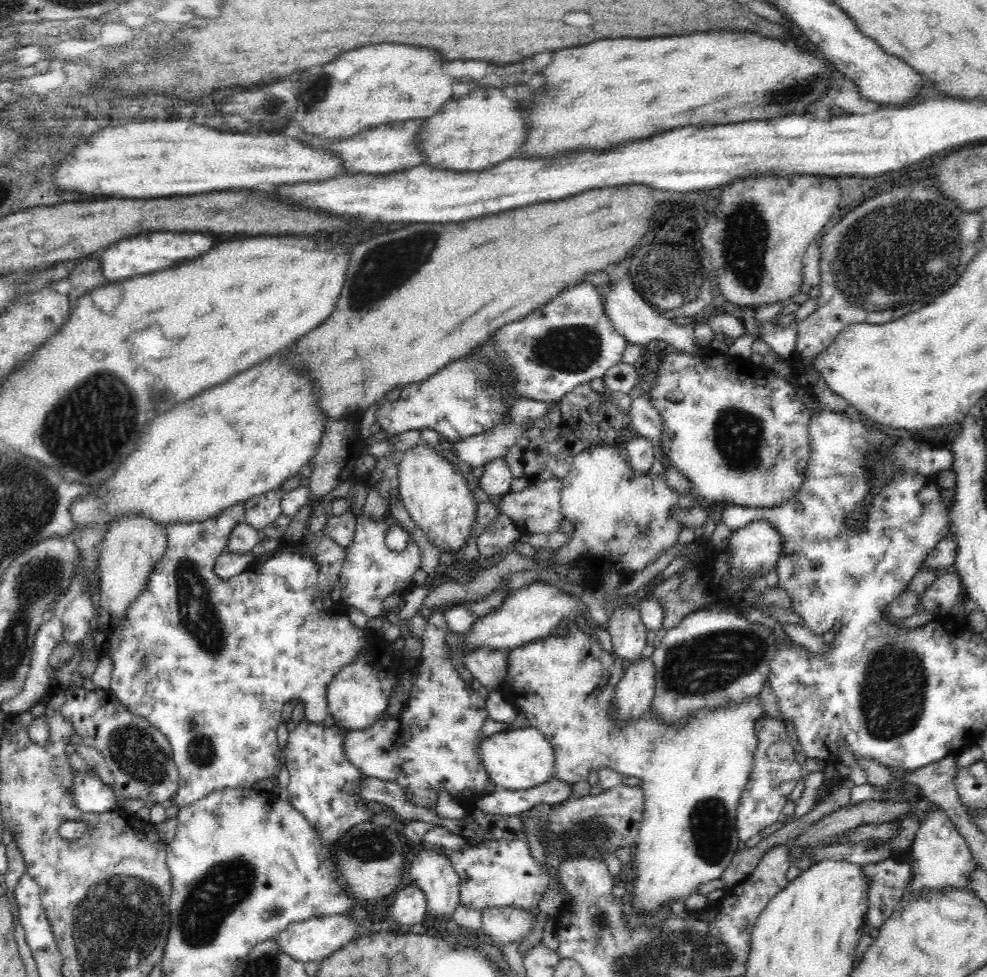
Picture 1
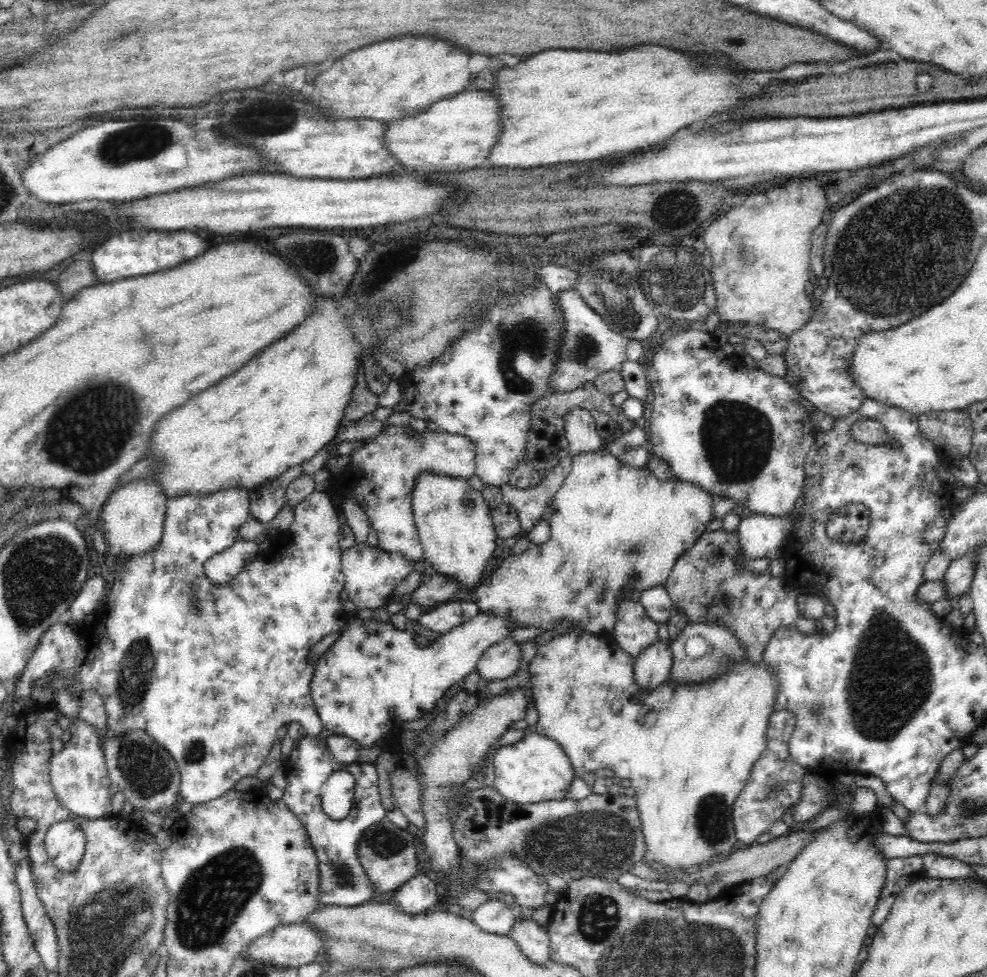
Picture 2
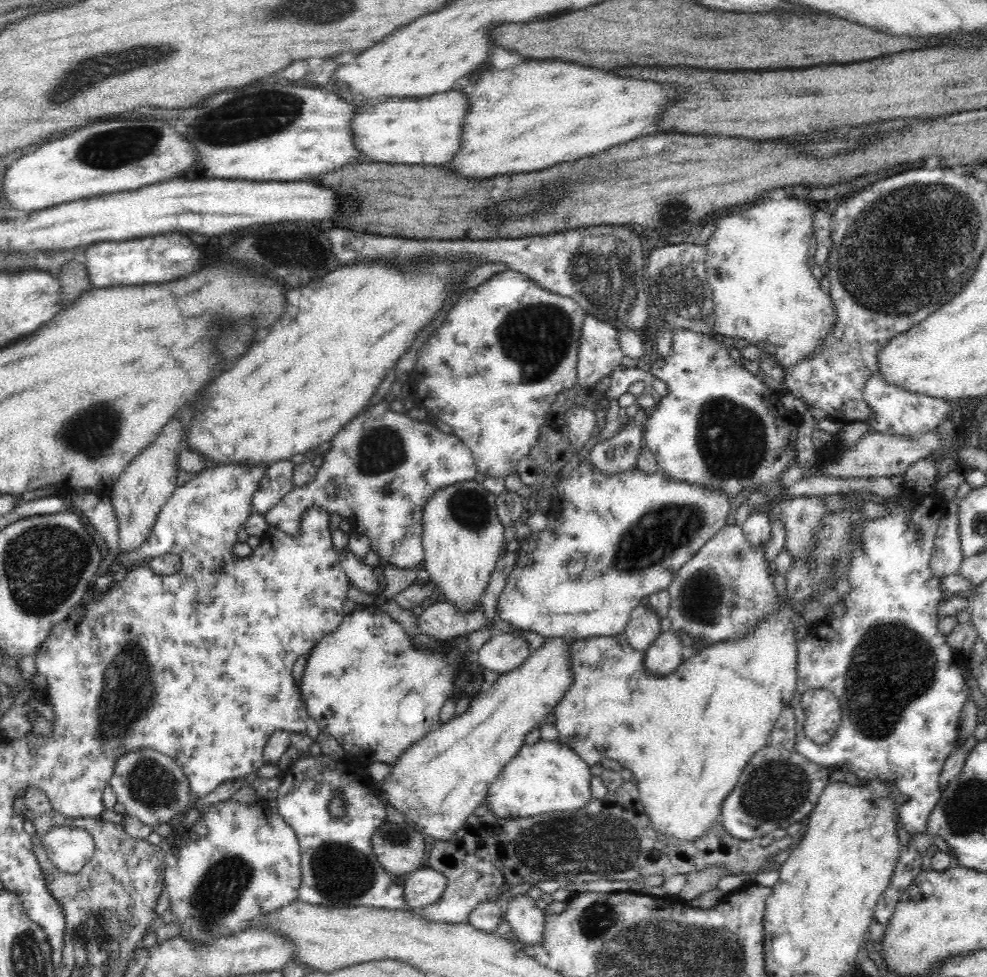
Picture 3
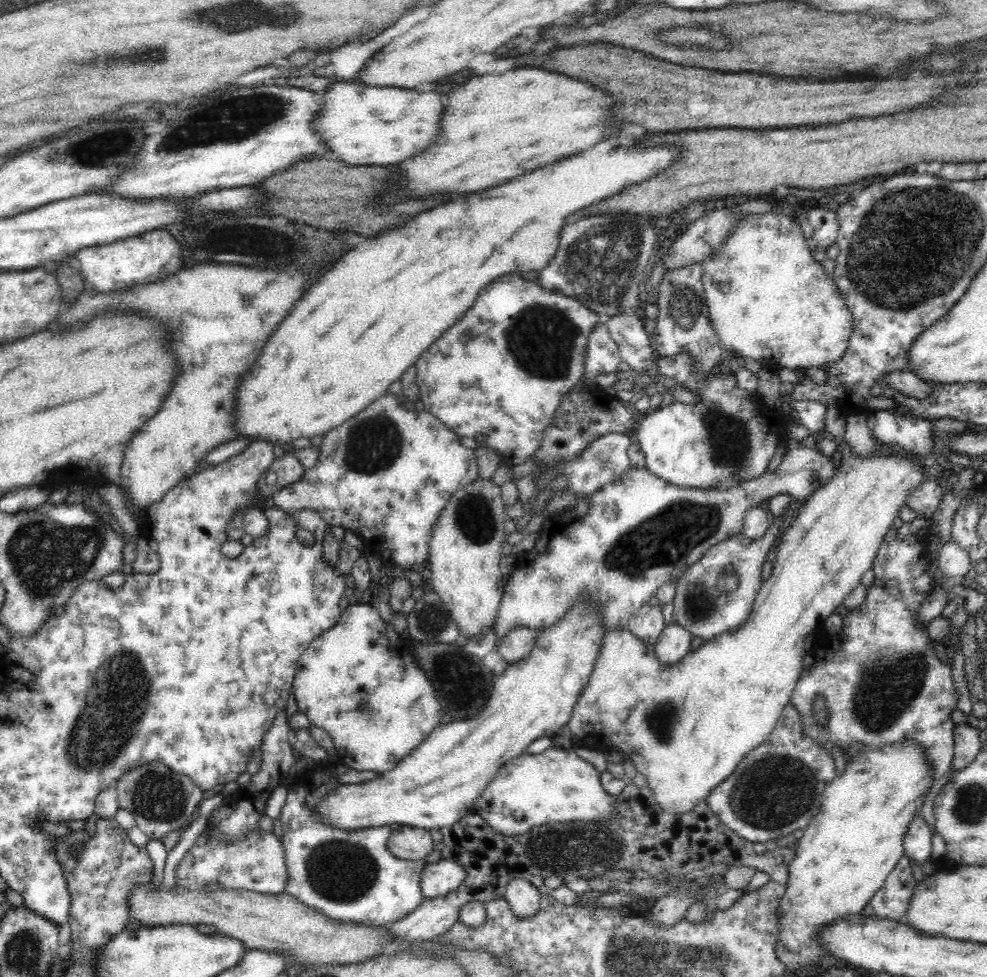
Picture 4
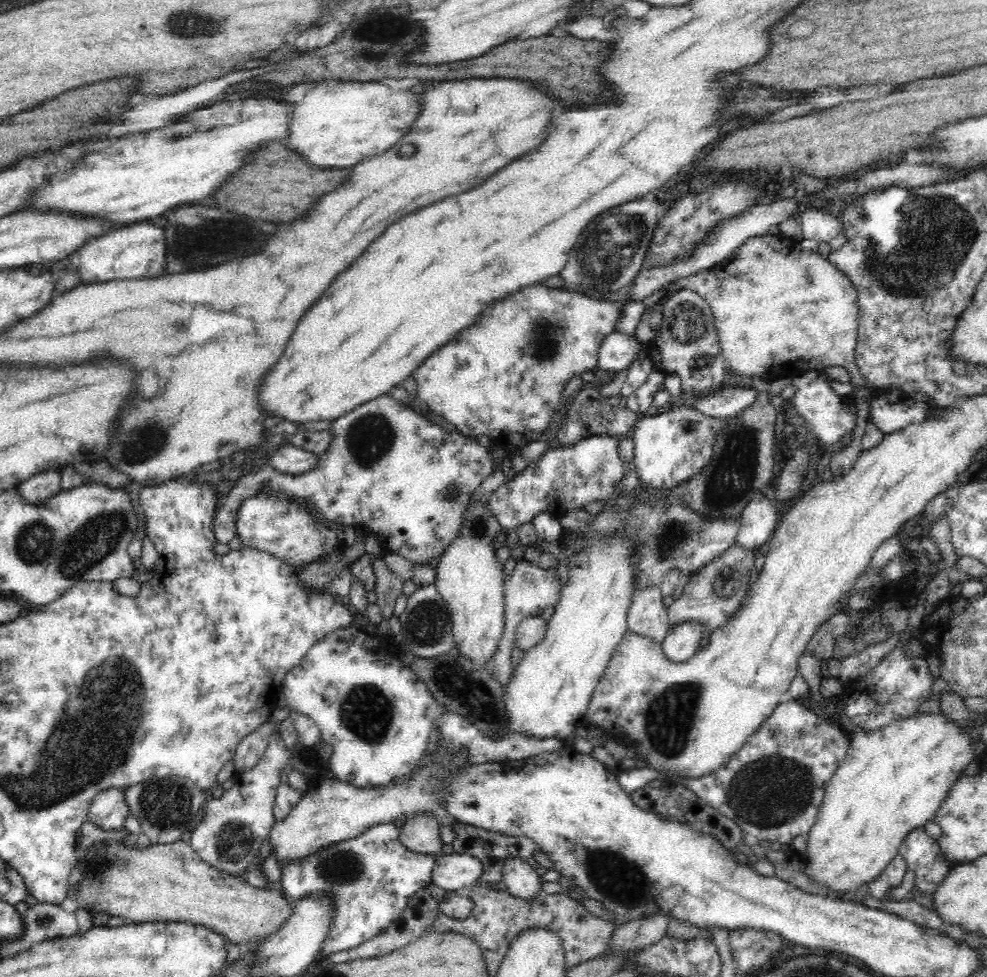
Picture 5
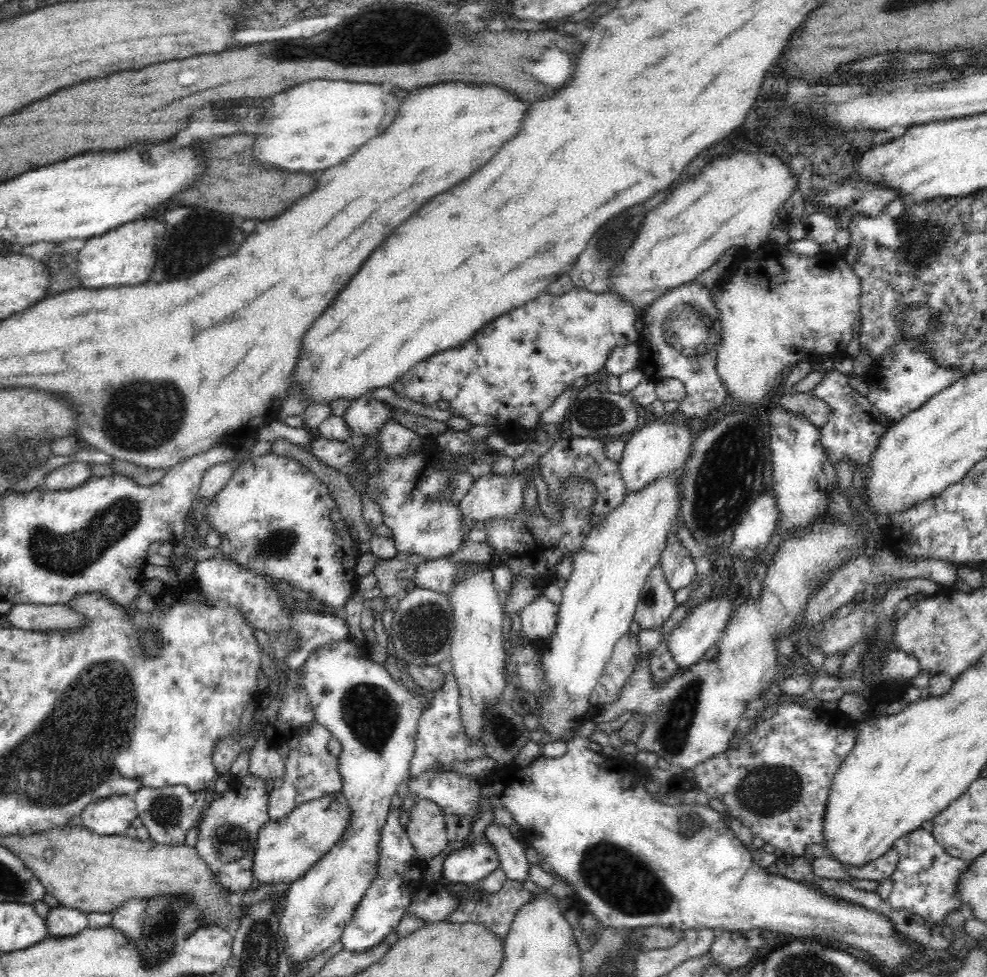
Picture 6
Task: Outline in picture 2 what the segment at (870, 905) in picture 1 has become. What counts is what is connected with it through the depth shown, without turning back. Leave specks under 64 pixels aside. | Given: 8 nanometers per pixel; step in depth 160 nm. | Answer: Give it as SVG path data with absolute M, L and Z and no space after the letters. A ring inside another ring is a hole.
M920 855L886 859L886 878L870 918L871 923L879 927L889 915L898 895L924 876L925 869Z

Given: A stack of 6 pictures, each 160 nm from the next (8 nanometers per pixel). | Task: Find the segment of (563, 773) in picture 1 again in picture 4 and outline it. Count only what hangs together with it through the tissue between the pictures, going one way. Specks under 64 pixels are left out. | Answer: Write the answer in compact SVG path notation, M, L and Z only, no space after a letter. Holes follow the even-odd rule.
M845 453L836 474L824 486L815 490L814 494L803 501L804 506L802 506L798 518L792 522L790 528L786 530L786 534L782 536L782 542L778 546L774 572L758 591L752 612L746 622L735 631L722 633L720 636L716 636L714 640L706 641L701 648L690 652L676 664L662 665L656 657L654 646L639 640L628 628L606 631L601 641L599 654L594 660L594 668L588 676L588 682L586 682L584 690L580 692L576 704L572 706L572 712L570 712L570 718L568 718L567 726L574 742L582 747L599 750L603 753L616 750L622 756L630 758L629 760L634 764L637 772L645 776L648 782L647 788L651 790L654 803L665 813L672 813L672 815L688 814L693 811L698 803L706 802L712 790L716 790L718 786L722 785L722 782L726 782L725 780L734 772L734 769L746 754L758 748L774 730L784 707L790 703L798 679L802 674L804 652L806 652L804 640L816 626L822 625L826 616L834 613L836 606L839 606L844 598L859 585L864 572L872 569L874 556L878 553L885 535L894 526L893 520L898 516L900 507L906 505L906 492L910 488L918 486L920 482L929 479L928 475L926 476L927 471L924 464L922 464L922 460L925 460L925 458L920 459L920 455L880 455L868 459Z

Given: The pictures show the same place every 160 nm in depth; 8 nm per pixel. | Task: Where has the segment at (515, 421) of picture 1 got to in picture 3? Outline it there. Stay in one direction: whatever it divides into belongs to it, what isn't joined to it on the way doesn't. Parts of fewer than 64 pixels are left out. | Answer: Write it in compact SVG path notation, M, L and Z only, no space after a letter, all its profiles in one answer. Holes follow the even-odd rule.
M380 401L373 408L371 408L367 413L362 413L359 416L355 416L349 423L346 423L340 431L338 431L334 438L331 440L331 447L329 451L325 454L323 458L323 464L320 470L317 470L314 480L305 487L293 487L293 489L264 516L265 522L268 527L276 528L289 536L296 537L301 530L302 514L311 507L320 507L330 515L333 513L338 513L342 516L343 520L347 520L353 531L360 533L360 535L367 536L370 539L371 549L376 552L379 556L379 560L383 562L388 562L395 568L398 569L410 569L416 568L423 562L423 548L422 548L422 510L428 498L450 484L459 483L462 481L471 481L477 474L476 465L474 464L474 459L471 450L454 434L444 433L438 430L435 426L434 421L421 416L420 414L404 414L396 413L388 407L389 403L386 401Z

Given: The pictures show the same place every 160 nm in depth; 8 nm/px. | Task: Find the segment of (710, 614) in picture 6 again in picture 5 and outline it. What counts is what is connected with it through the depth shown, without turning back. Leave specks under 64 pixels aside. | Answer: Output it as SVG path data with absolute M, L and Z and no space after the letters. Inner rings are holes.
M698 622L671 626L661 644L663 654L670 662L686 662L700 649L702 636L704 625Z

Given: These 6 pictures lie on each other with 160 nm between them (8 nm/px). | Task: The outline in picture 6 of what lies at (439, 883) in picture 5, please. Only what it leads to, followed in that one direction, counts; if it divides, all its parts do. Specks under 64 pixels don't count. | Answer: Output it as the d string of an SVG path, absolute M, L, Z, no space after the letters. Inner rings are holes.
M480 842L451 851L444 859L441 878L450 885L479 884L499 866L497 852Z

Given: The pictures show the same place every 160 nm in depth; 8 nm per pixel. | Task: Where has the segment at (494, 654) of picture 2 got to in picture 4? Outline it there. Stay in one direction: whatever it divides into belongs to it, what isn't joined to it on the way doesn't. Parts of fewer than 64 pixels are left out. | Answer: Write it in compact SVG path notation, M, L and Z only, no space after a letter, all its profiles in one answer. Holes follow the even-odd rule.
M518 627L498 640L495 651L508 665L521 661L534 649L540 634L538 629Z

